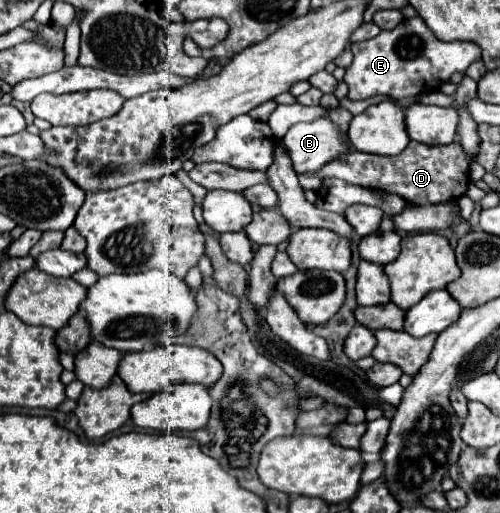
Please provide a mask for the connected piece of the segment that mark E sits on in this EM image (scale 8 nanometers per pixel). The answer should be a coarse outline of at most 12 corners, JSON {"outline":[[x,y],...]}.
{"outline":[[421,17],[351,45],[349,101],[423,91],[481,59]]}

